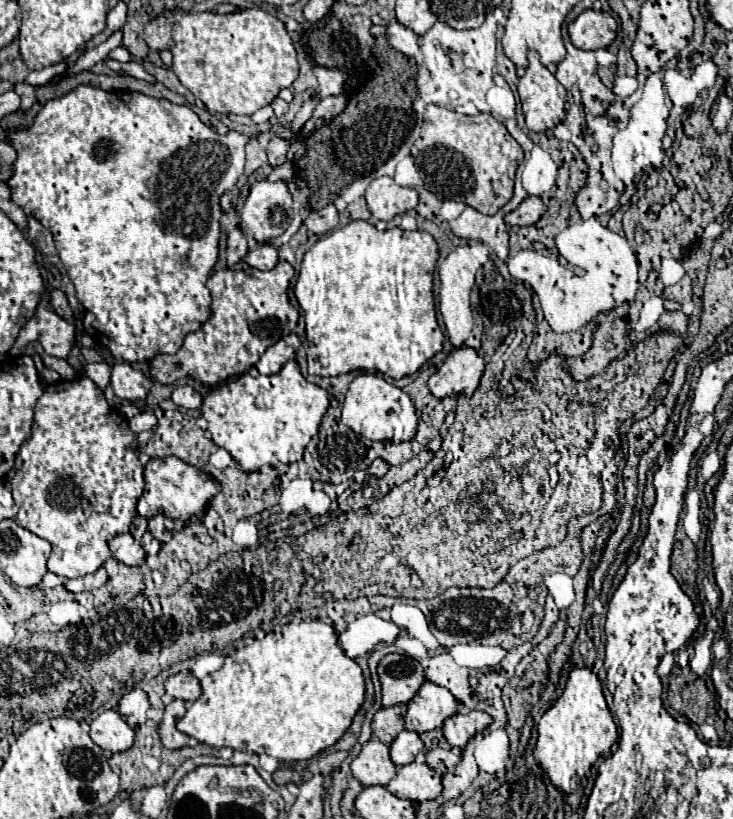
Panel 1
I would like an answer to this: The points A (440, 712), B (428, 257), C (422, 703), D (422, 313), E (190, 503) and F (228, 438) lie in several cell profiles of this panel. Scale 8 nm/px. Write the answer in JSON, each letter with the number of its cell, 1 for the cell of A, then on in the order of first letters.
{"A":1,"B":2,"C":1,"D":2,"E":3,"F":4}

